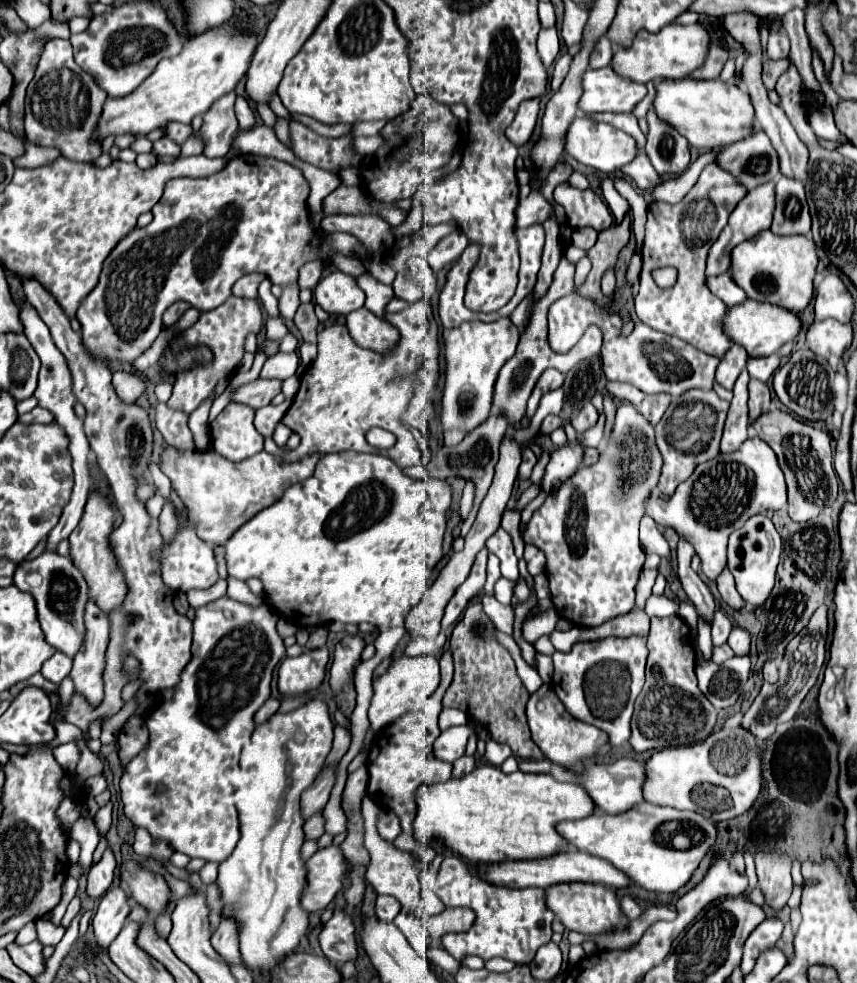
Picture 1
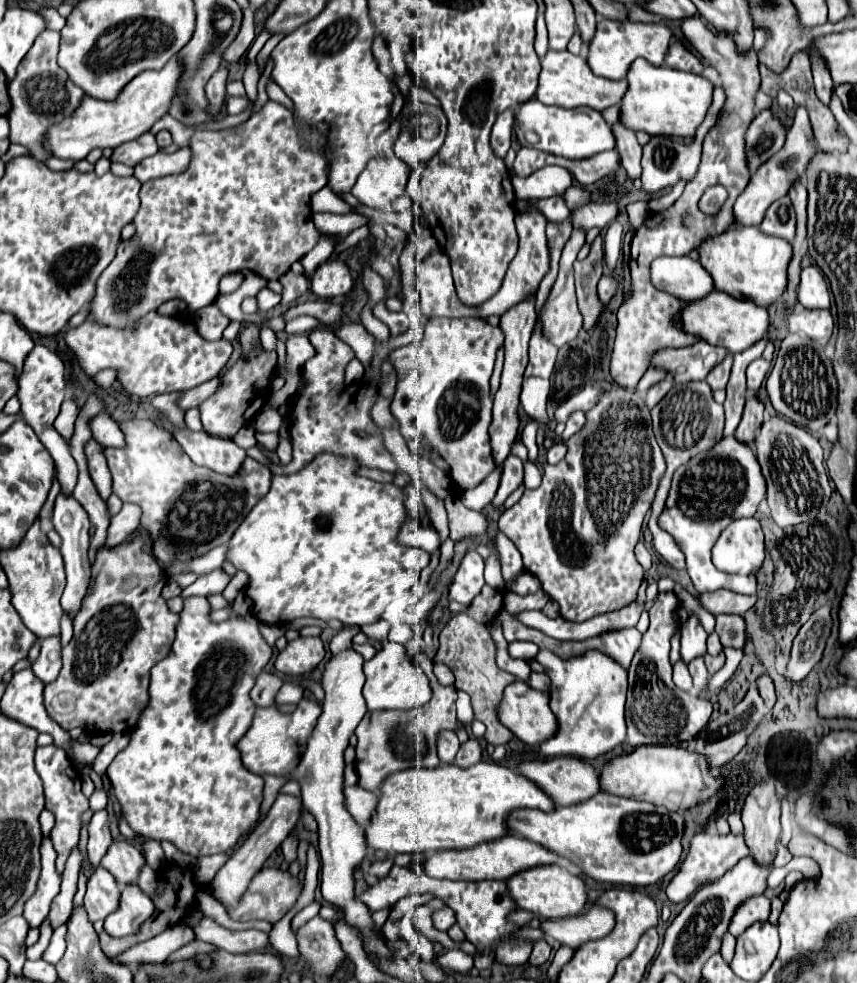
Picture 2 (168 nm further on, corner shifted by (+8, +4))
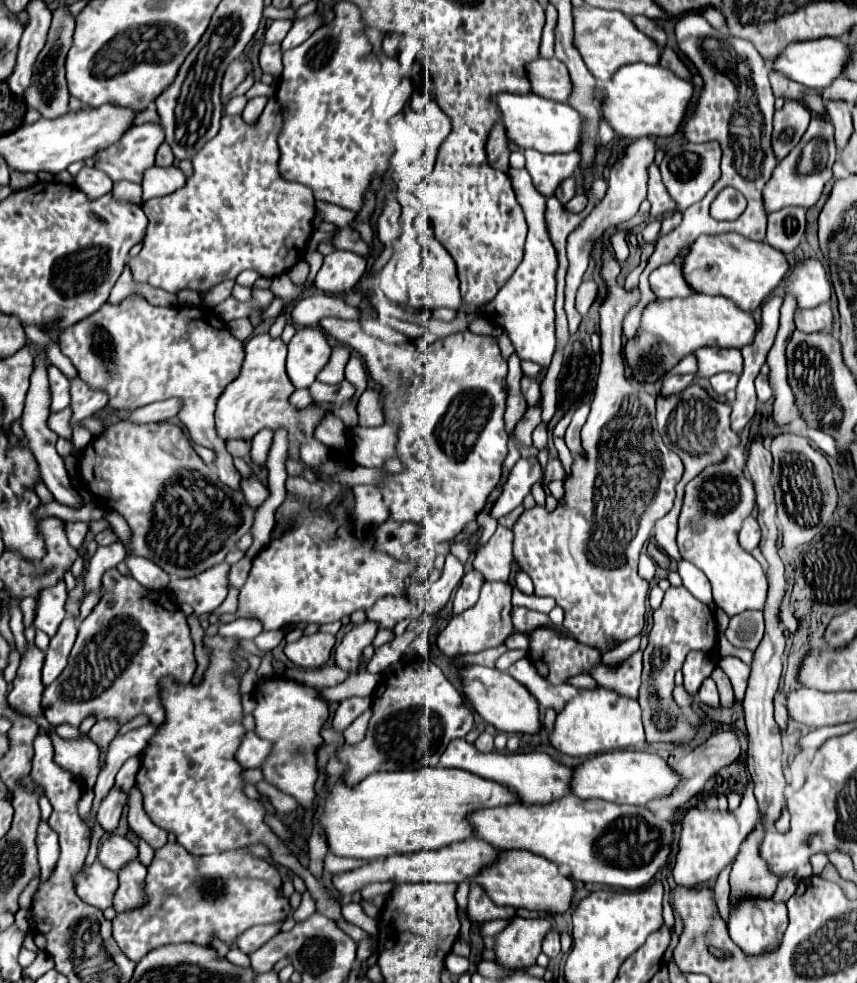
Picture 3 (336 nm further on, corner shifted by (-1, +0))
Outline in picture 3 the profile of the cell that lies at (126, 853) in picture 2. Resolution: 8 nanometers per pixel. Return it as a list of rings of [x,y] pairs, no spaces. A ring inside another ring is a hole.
[[[110,833],[100,849],[98,849],[98,859],[104,867],[110,867],[112,871],[118,871],[118,867],[124,867],[126,861],[136,859],[138,857],[138,849],[134,843],[130,843],[126,837]]]

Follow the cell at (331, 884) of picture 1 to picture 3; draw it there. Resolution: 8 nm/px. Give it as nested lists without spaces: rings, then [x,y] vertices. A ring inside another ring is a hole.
[[[166,843],[164,847],[154,851],[154,859],[148,865],[148,875],[144,881],[144,895],[146,903],[138,909],[116,913],[112,919],[114,925],[114,939],[122,953],[130,961],[142,959],[148,951],[164,945],[174,943],[196,943],[202,947],[212,947],[212,939],[224,941],[230,949],[236,949],[236,939],[254,925],[268,925],[280,923],[290,913],[288,899],[280,893],[282,883],[278,871],[266,863],[264,859],[252,857],[246,849],[224,851],[218,855],[190,855],[178,843]]]

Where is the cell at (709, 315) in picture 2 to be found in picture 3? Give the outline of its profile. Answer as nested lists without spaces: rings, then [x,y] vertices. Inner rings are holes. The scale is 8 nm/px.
[[[690,295],[674,299],[654,299],[642,311],[642,321],[630,345],[624,345],[622,357],[632,369],[632,383],[638,389],[660,383],[686,355],[700,347],[736,347],[742,349],[754,339],[756,323],[750,313],[740,311],[730,299],[712,295]]]

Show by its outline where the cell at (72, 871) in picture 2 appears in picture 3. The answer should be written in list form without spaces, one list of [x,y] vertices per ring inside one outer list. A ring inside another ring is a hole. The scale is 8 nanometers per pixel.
[[[154,725],[138,727],[138,729],[132,729],[132,731],[124,733],[124,735],[118,735],[118,737],[108,745],[106,765],[104,765],[104,769],[100,771],[98,781],[96,781],[96,787],[94,787],[94,793],[96,793],[94,809],[92,809],[94,815],[96,815],[96,811],[98,811],[100,801],[106,797],[106,793],[108,793],[110,787],[114,785],[114,777],[116,777],[118,769],[122,767],[122,763],[124,763],[128,757],[138,755],[138,753],[146,747],[146,743],[152,739],[152,735],[156,733],[156,729],[158,729],[158,727],[154,727]]]

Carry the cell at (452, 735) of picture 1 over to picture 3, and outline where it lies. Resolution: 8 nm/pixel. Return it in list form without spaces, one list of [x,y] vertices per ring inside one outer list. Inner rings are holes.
[[[466,739],[450,741],[446,751],[440,755],[440,767],[464,769],[482,779],[500,783],[502,787],[514,791],[522,803],[548,803],[552,799],[566,795],[572,773],[572,769],[552,761],[552,757],[546,753],[482,753],[472,743],[466,743]]]

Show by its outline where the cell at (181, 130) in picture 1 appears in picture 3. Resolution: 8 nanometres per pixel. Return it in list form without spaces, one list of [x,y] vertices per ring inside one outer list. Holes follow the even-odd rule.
[[[162,143],[156,151],[156,165],[170,167],[172,163],[174,163],[174,155],[170,155],[170,147],[166,147],[166,143]]]

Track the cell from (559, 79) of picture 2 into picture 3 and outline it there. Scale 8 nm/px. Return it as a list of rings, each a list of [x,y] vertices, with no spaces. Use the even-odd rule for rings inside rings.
[[[534,59],[526,63],[526,77],[530,81],[532,93],[538,93],[546,99],[566,101],[570,95],[570,77],[562,61],[552,59]]]

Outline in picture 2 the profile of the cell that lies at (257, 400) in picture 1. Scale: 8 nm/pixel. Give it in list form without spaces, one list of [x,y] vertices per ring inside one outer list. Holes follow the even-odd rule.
[[[217,375],[215,379],[211,379],[211,381],[207,381],[207,383],[201,383],[201,385],[193,387],[193,389],[189,389],[189,391],[185,391],[183,397],[179,399],[179,407],[181,407],[183,411],[187,411],[187,409],[191,409],[191,407],[199,407],[205,399],[209,399],[209,397],[213,395],[213,391],[219,389],[219,385],[221,385],[221,375]]]

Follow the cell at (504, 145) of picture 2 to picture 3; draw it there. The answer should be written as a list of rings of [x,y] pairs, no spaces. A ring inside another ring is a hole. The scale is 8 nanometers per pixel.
[[[496,123],[490,129],[488,141],[486,141],[486,159],[490,163],[490,167],[498,169],[498,171],[508,171],[508,139],[506,139],[506,131],[502,131],[502,125]]]

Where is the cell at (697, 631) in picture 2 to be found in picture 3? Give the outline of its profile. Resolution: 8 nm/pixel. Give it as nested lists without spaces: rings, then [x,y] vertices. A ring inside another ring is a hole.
[[[692,651],[686,657],[682,673],[684,673],[684,689],[688,691],[690,697],[696,697],[702,681],[710,677],[714,667],[716,667],[716,661],[710,659],[710,655],[702,655],[702,651]]]

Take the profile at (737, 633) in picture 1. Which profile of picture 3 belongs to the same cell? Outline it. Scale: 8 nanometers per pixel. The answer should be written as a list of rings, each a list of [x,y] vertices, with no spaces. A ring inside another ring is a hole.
[[[744,611],[740,615],[734,615],[724,635],[734,647],[746,647],[754,651],[762,639],[762,619],[762,611]]]

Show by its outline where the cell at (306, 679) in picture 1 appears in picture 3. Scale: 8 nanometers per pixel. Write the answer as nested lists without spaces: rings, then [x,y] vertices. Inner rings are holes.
[[[318,631],[314,635],[304,635],[298,641],[288,643],[284,651],[290,657],[290,661],[294,661],[298,667],[316,669],[330,659],[334,643],[336,643],[334,635]]]

